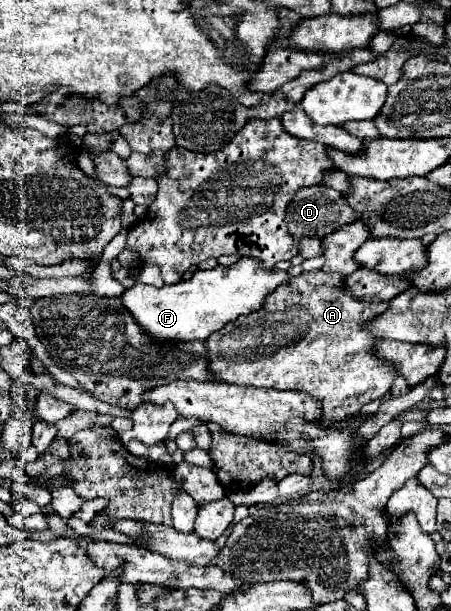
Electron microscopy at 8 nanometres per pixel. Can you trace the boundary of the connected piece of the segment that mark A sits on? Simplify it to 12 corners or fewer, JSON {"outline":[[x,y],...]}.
{"outline":[[321,269],[205,341],[219,381],[303,391],[329,429],[397,373]]}

